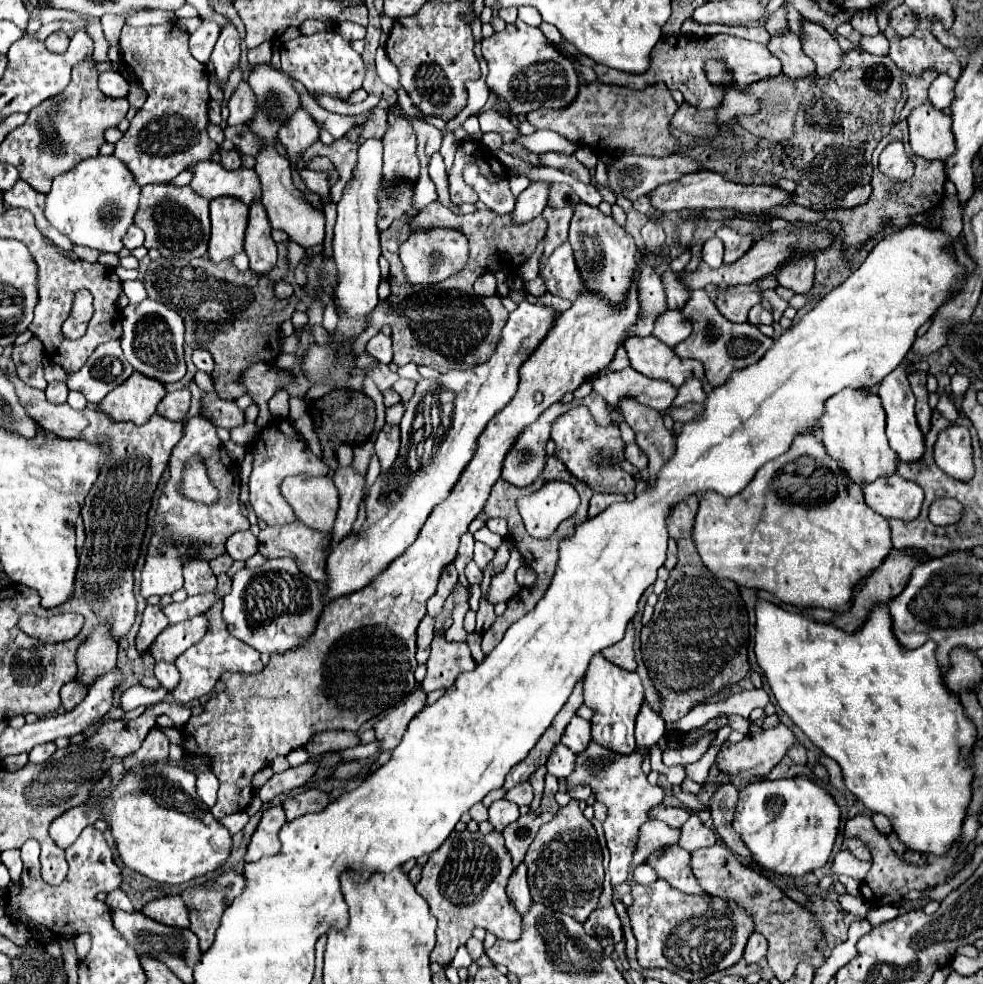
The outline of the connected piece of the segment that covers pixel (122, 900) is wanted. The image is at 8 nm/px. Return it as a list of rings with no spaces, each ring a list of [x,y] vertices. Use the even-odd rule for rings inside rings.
[[[120,888],[108,893],[105,903],[111,909],[121,909],[127,912],[135,912],[130,899]]]

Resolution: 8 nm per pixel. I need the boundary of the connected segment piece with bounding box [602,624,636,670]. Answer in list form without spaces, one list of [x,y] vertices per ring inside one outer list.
[[[630,624],[630,628],[626,628],[624,640],[614,644],[614,648],[606,648],[602,652],[602,656],[608,662],[612,662],[612,664],[616,664],[624,670],[636,670],[636,660],[634,660],[634,648],[632,646],[634,646],[634,626]]]

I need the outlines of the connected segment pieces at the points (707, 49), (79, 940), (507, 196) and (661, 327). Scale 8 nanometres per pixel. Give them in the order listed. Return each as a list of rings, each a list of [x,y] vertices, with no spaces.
[[[716,34],[716,36],[704,36],[704,38],[664,36],[656,44],[656,48],[652,52],[652,64],[650,64],[648,72],[644,72],[644,74],[626,74],[626,72],[618,72],[618,70],[612,70],[612,68],[606,68],[600,64],[594,64],[592,68],[598,74],[598,80],[602,84],[616,84],[616,86],[626,86],[626,88],[634,88],[634,90],[644,90],[646,86],[652,86],[652,80],[660,80],[670,90],[680,90],[688,104],[704,110],[704,108],[718,106],[724,96],[724,90],[716,90],[716,86],[706,80],[706,74],[702,72],[702,64],[706,60],[726,62],[736,78],[736,88],[738,86],[746,88],[748,84],[754,84],[762,78],[782,74],[780,60],[764,44],[748,42],[748,40],[742,40],[736,36],[728,36],[728,34]]]
[[[80,934],[74,938],[74,946],[76,946],[76,956],[78,960],[84,960],[88,950],[90,950],[90,938],[86,934]]]
[[[472,164],[464,172],[464,180],[478,192],[480,200],[490,210],[496,210],[500,214],[510,214],[510,210],[514,210],[516,198],[510,192],[508,178],[506,180],[500,180],[500,182],[488,182],[482,174],[478,174],[476,164]]]
[[[666,310],[662,316],[658,316],[656,328],[654,328],[654,336],[658,340],[662,340],[664,344],[668,344],[670,348],[674,348],[682,340],[686,340],[690,336],[690,332],[692,332],[690,320],[686,316],[682,316],[682,312],[678,312],[678,310]]]

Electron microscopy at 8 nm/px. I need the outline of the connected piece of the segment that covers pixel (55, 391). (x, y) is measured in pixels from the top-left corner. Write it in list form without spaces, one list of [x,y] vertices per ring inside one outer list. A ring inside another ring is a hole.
[[[50,382],[46,388],[46,398],[54,404],[63,404],[67,401],[69,389],[64,382]]]

